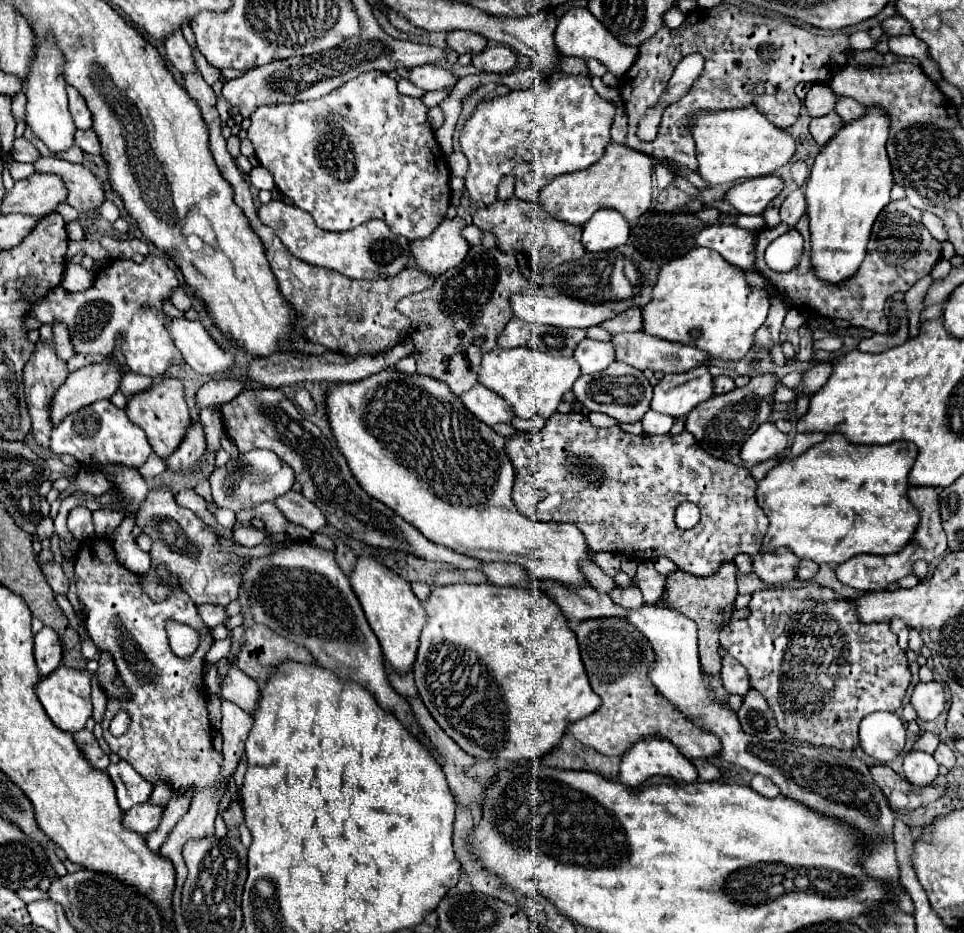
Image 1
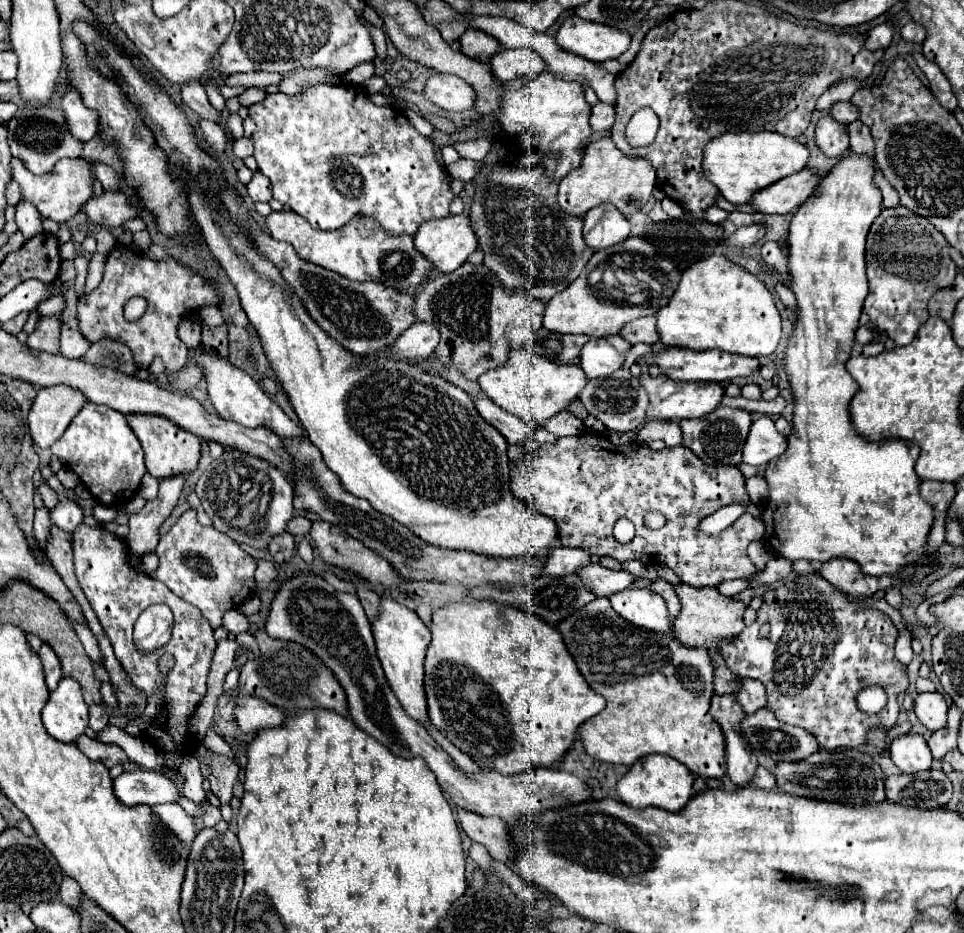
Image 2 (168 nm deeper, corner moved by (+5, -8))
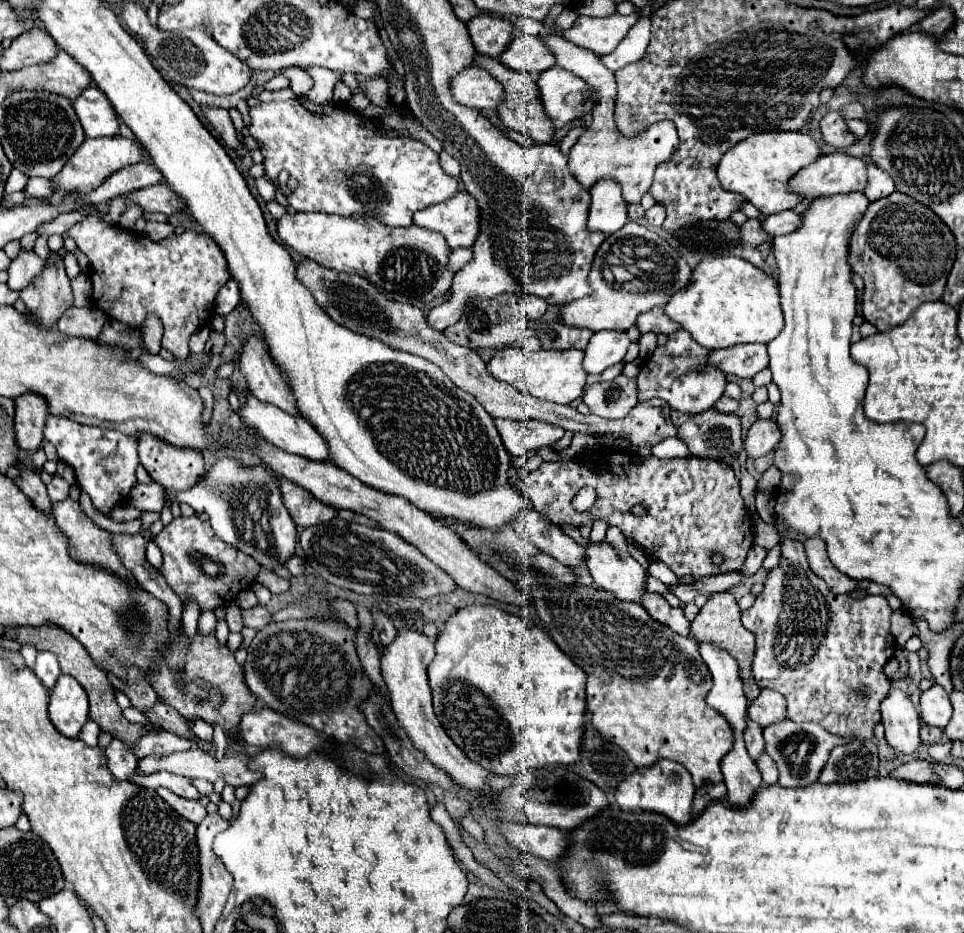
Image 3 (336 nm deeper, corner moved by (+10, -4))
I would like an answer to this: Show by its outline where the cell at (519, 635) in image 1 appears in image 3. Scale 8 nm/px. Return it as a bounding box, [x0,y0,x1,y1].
[428,606,586,776]

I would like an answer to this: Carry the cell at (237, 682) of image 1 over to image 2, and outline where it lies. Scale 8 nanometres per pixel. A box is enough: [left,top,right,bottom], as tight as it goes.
[233,694,285,734]

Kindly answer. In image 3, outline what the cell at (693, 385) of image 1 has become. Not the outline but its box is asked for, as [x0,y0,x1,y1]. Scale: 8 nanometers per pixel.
[636,330,726,414]

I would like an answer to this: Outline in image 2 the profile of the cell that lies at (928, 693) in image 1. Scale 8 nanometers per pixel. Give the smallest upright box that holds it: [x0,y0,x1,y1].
[915,692,947,732]

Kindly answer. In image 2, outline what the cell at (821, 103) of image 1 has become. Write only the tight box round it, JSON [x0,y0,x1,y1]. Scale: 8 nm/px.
[831,102,859,124]

